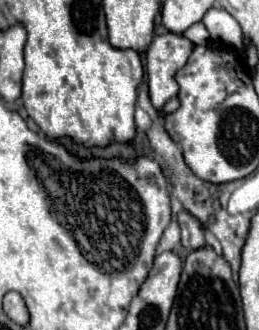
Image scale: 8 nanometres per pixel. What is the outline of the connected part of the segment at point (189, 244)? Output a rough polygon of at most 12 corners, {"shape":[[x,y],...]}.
{"shape":[[178,212],[182,246],[198,250],[206,244],[200,222]]}

